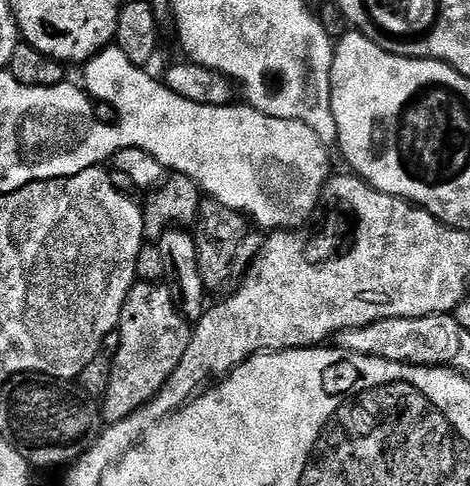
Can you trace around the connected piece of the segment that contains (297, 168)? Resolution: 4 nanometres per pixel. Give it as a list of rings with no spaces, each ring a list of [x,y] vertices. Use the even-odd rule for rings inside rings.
[[[105,48],[84,63],[84,89],[90,99],[106,102],[117,113],[121,127],[117,134],[142,155],[149,155],[166,171],[187,178],[202,195],[205,194],[218,206],[225,206],[233,213],[248,217],[264,232],[278,230],[296,231],[317,210],[322,201],[325,183],[331,177],[329,154],[321,138],[297,118],[278,118],[264,114],[248,104],[208,106],[187,100],[171,92],[168,86],[157,82],[148,69],[133,66],[127,56],[116,48]]]

